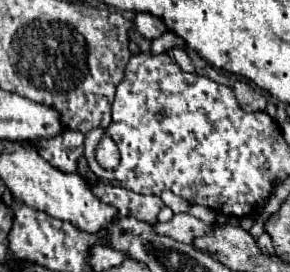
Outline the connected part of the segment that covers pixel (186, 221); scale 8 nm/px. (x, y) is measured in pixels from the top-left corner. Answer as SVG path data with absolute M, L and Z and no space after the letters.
M184 213L174 215L166 223L156 223L156 233L168 235L182 243L192 243L192 237L204 235L208 229L210 229L208 223L202 223L200 219L196 219L192 215L184 215Z

